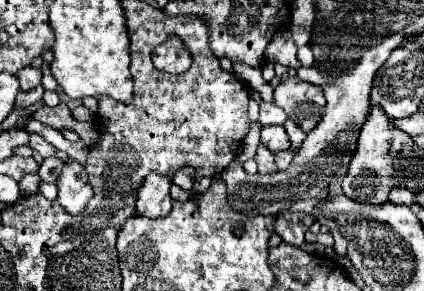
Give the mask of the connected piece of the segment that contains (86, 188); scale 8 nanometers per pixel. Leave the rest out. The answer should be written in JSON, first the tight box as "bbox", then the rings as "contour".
{"bbox":[56,158,92,214],"contour":[[[68,158],[64,162],[56,186],[58,186],[58,200],[62,208],[70,214],[78,214],[80,210],[84,210],[84,206],[92,198],[92,186],[88,182],[86,170],[76,160]]]}

